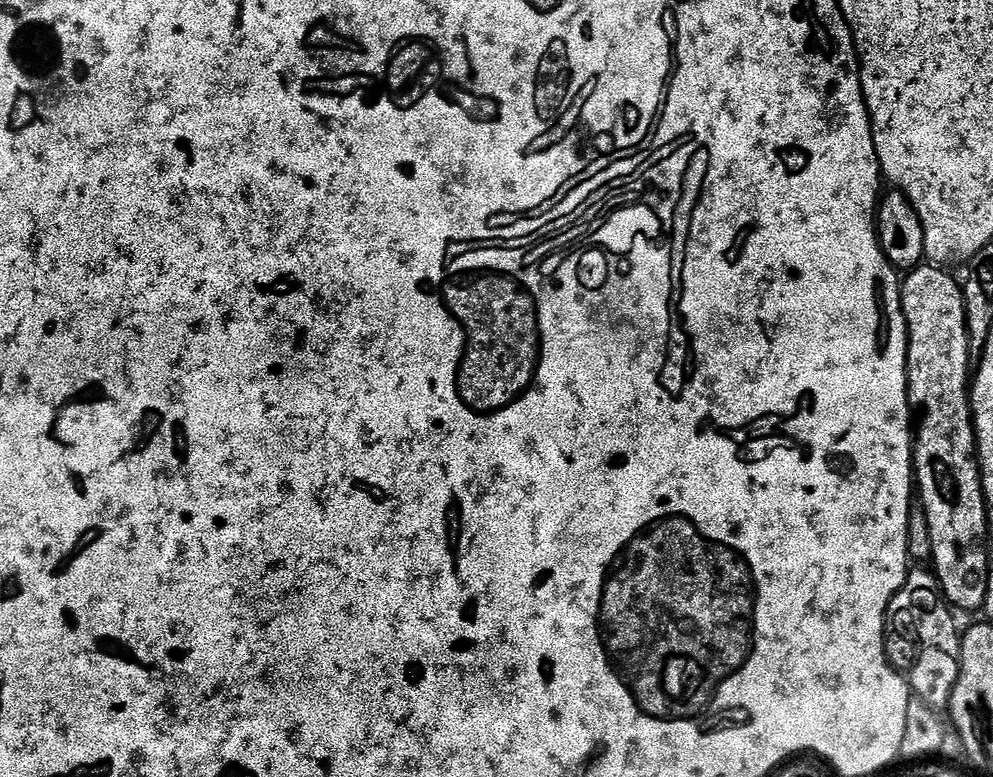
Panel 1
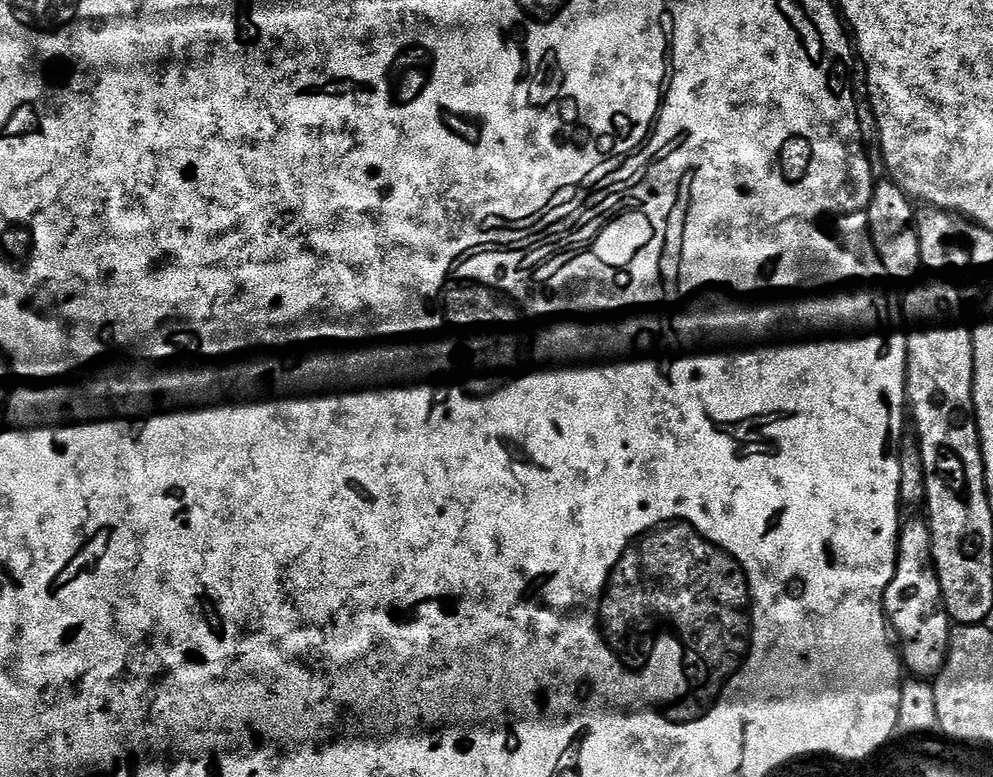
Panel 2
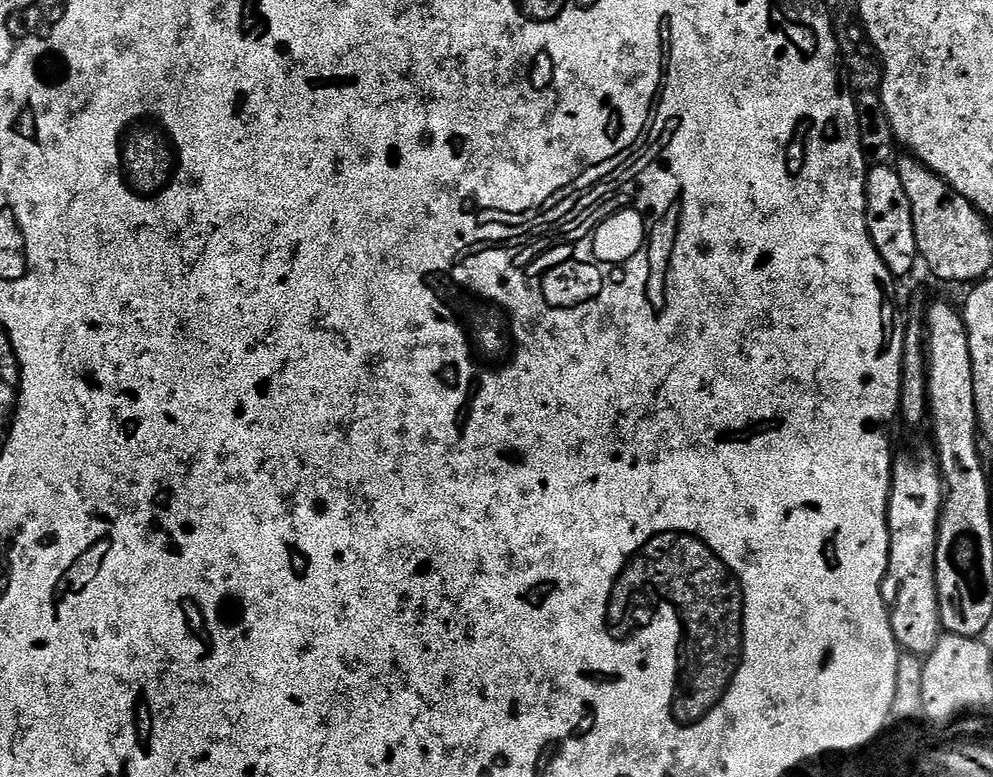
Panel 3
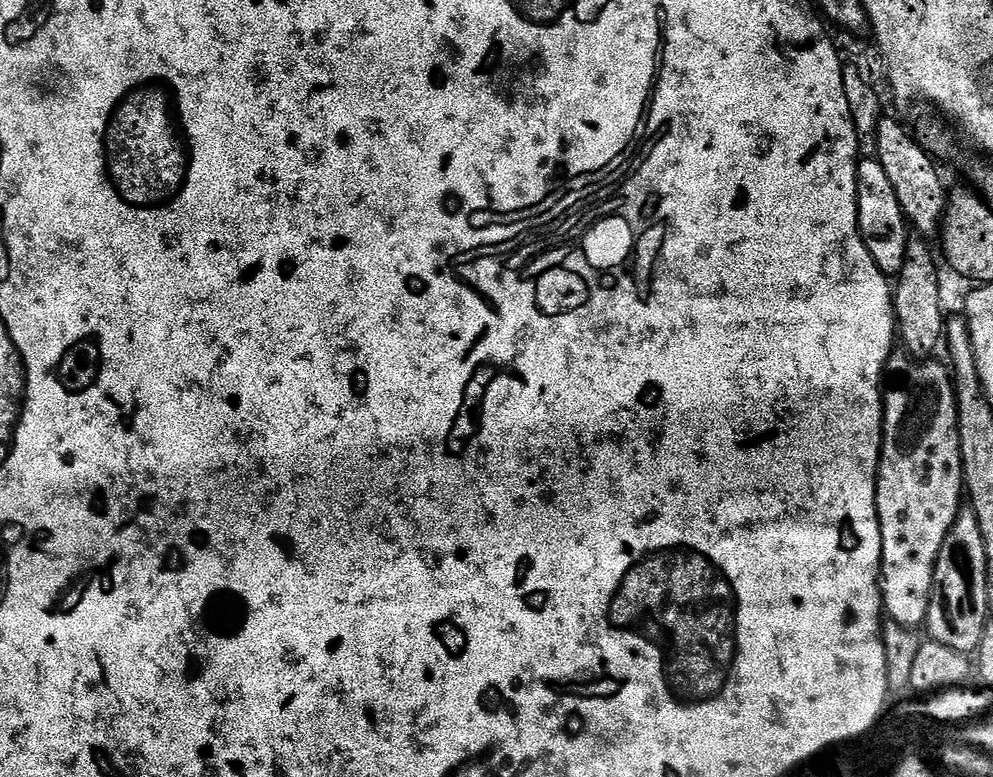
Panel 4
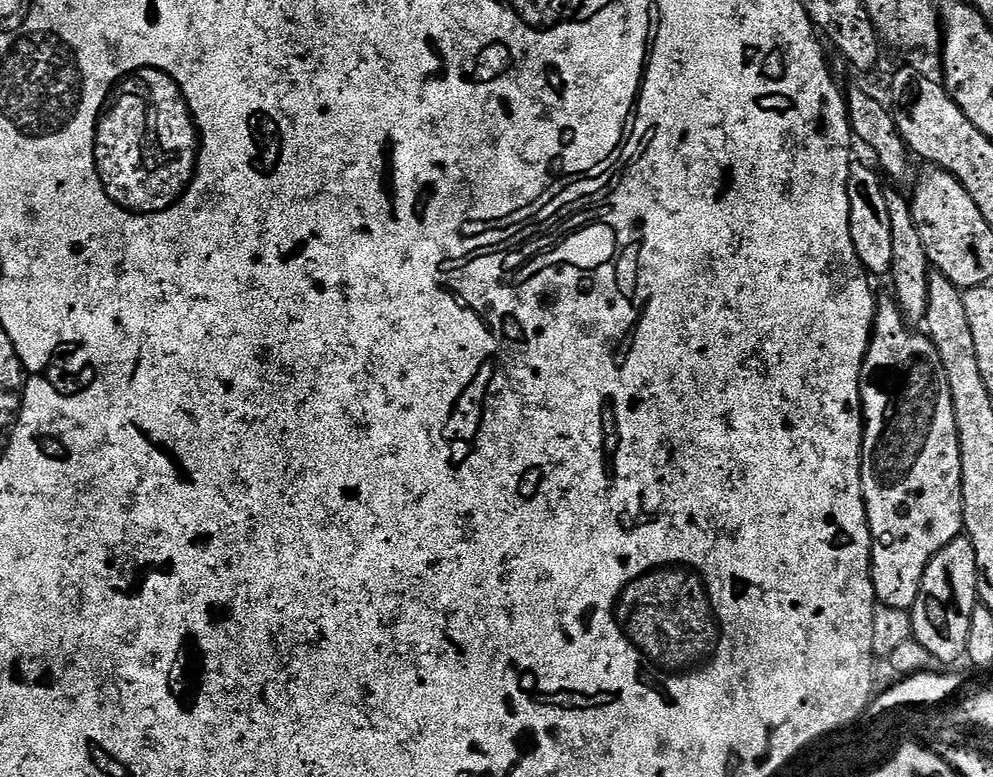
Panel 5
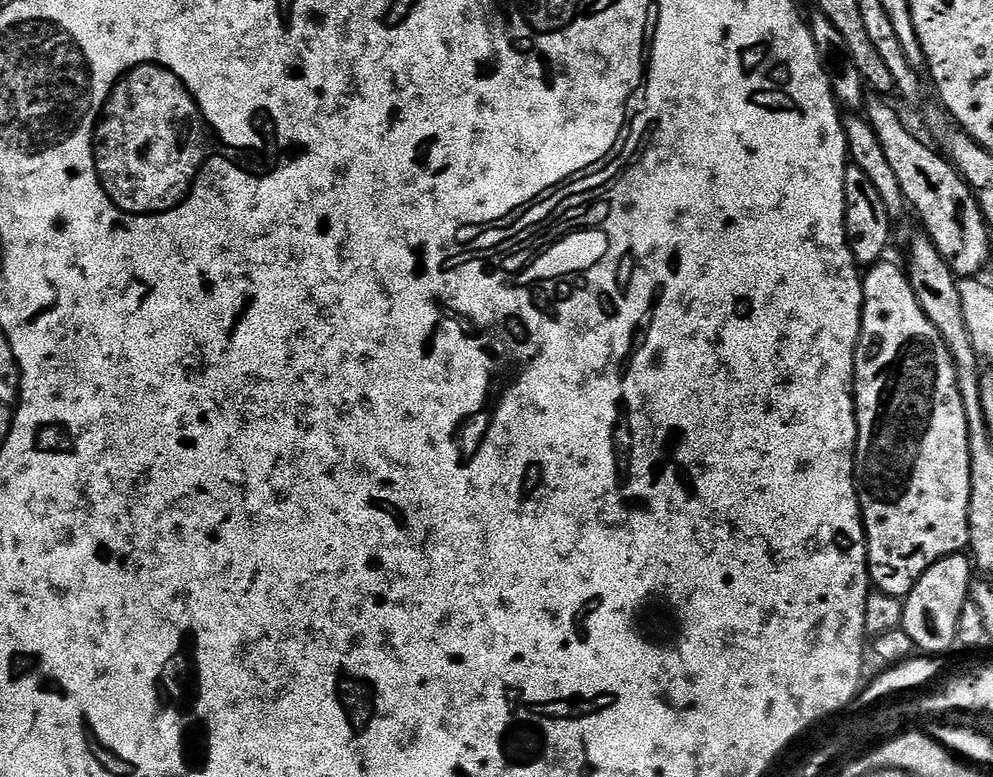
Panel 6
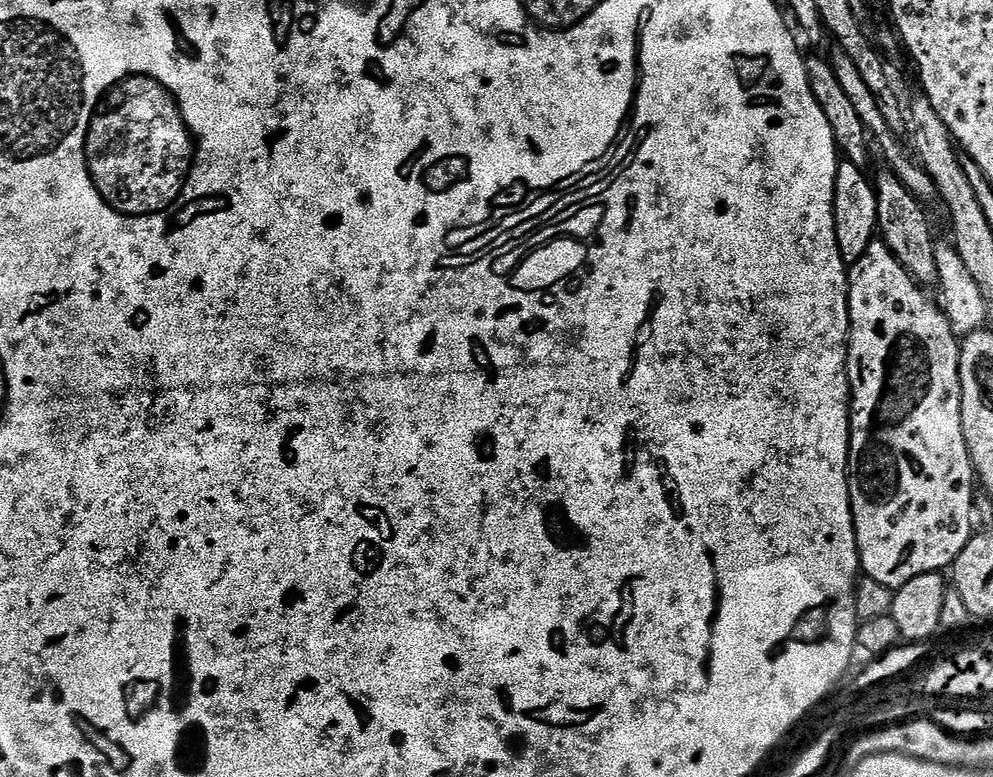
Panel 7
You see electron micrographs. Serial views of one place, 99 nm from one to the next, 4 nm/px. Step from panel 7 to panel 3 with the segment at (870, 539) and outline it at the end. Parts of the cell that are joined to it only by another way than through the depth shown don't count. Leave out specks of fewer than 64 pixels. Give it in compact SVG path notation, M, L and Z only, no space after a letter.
M935 455L895 457L892 465L892 489L888 495L890 554L882 582L882 602L888 611L888 621L897 644L904 652L921 658L930 655L942 635L936 589L936 539L945 491L944 478L940 475L940 465Z

